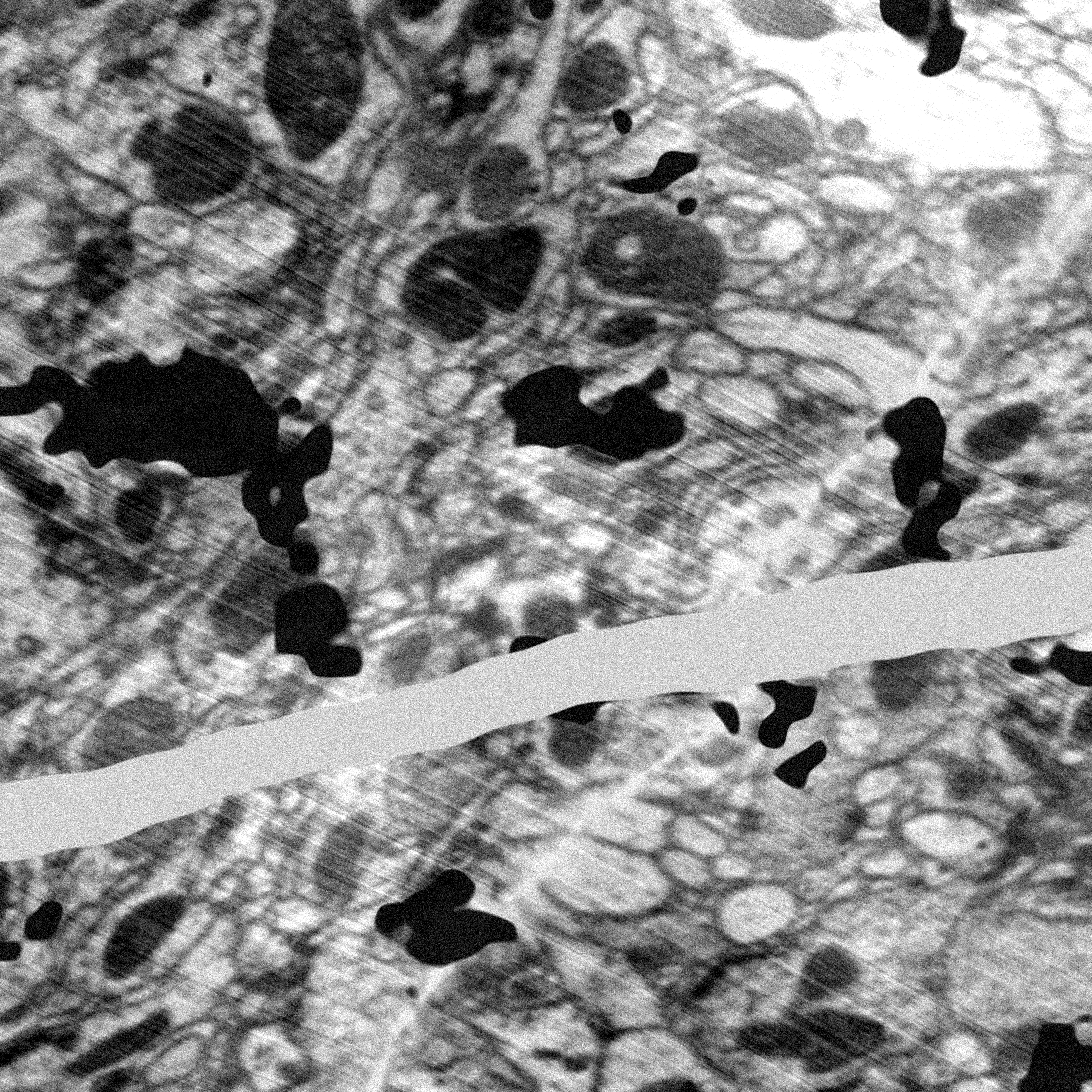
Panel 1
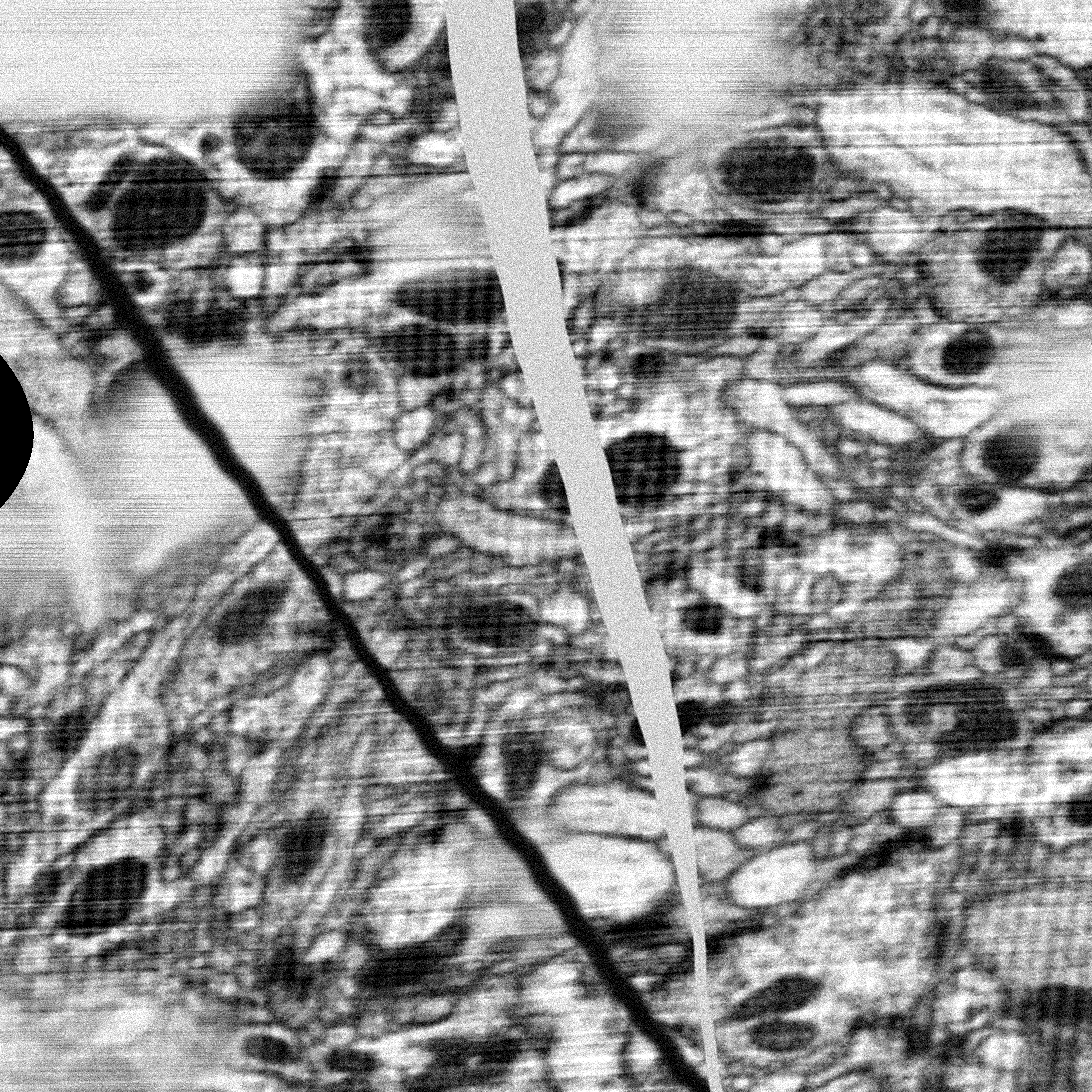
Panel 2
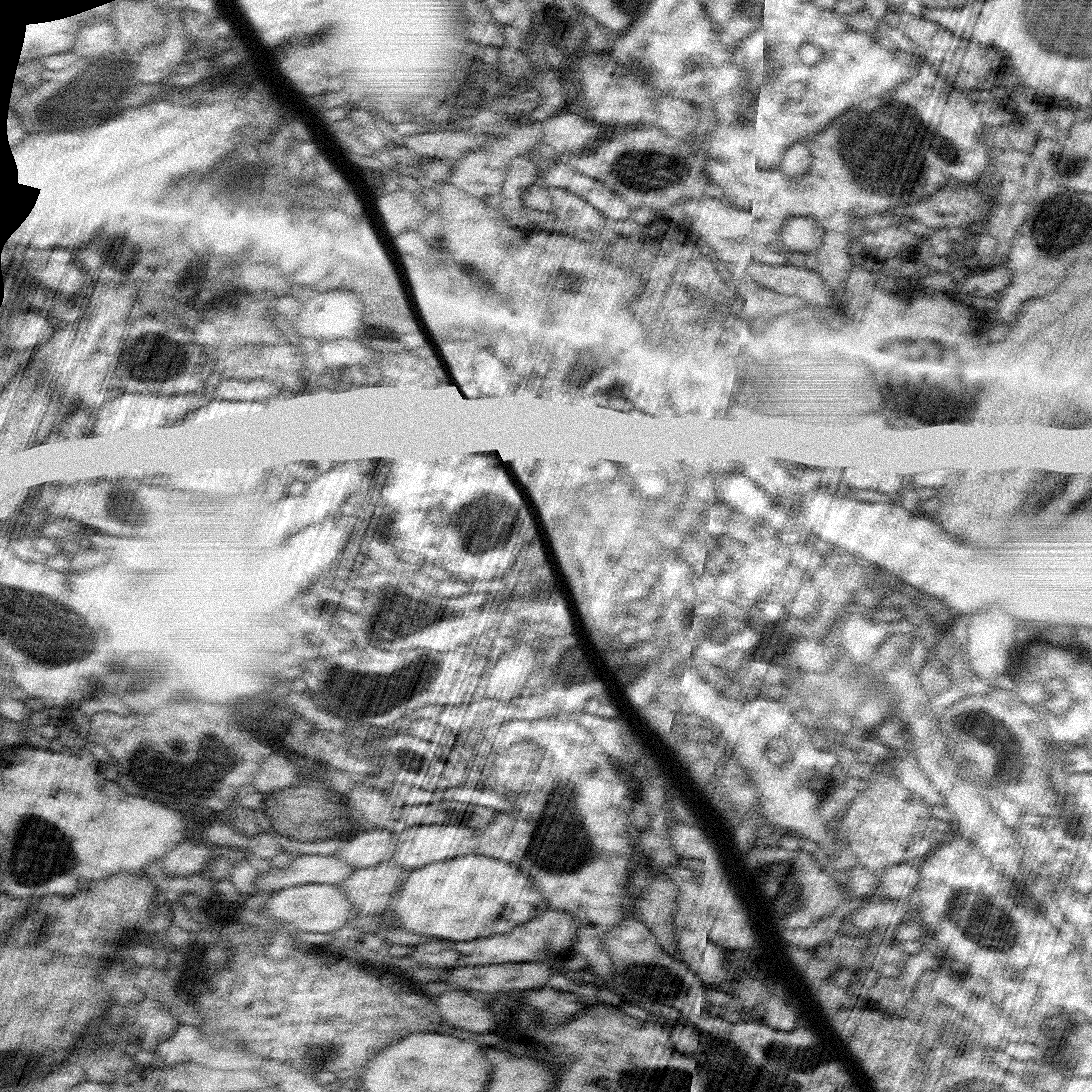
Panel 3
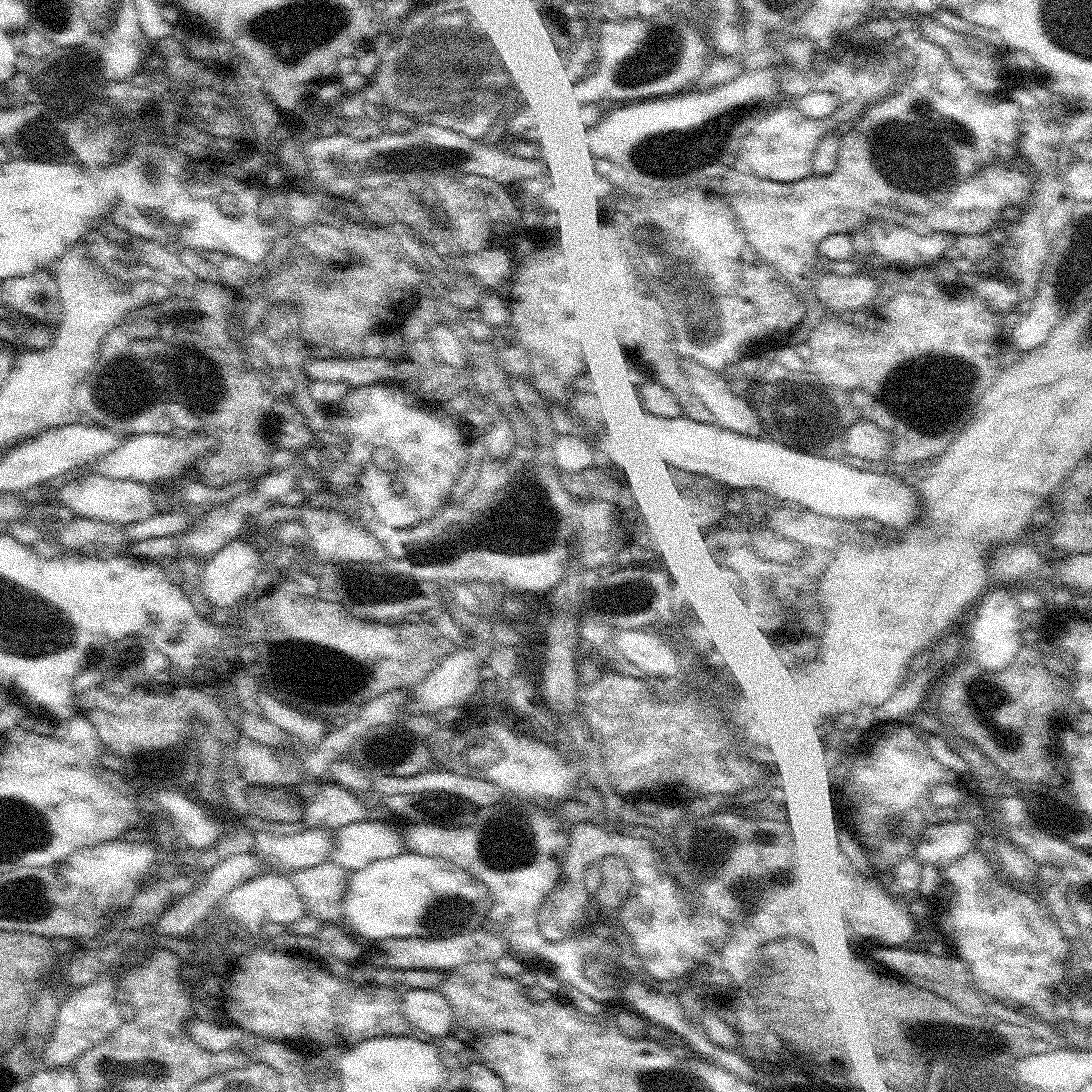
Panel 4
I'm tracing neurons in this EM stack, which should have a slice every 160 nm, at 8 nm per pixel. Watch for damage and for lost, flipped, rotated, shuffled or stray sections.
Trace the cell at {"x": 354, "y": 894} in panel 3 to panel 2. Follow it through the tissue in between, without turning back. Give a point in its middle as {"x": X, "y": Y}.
{"x": 714, "y": 856}

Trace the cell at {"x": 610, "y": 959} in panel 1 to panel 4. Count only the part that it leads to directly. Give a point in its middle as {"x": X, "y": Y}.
{"x": 428, "y": 1009}

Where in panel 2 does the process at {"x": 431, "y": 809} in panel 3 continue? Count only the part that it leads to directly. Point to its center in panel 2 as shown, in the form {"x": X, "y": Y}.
{"x": 702, "y": 783}

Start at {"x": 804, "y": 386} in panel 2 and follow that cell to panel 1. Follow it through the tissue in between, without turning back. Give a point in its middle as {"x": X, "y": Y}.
{"x": 760, "y": 364}

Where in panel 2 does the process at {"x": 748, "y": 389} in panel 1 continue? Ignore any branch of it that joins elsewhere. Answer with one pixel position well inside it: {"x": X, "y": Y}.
{"x": 771, "y": 465}

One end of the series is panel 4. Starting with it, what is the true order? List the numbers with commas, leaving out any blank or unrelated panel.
4, 3, 2, 1

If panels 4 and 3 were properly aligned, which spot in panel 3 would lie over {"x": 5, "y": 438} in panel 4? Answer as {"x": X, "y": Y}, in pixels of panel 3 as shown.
{"x": 30, "y": 418}

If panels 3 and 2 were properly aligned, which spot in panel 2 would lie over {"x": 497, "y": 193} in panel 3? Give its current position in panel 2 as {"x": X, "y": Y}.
{"x": 586, "y": 186}

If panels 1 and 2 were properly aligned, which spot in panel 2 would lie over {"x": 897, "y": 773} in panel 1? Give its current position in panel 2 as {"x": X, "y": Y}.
{"x": 914, "y": 710}

